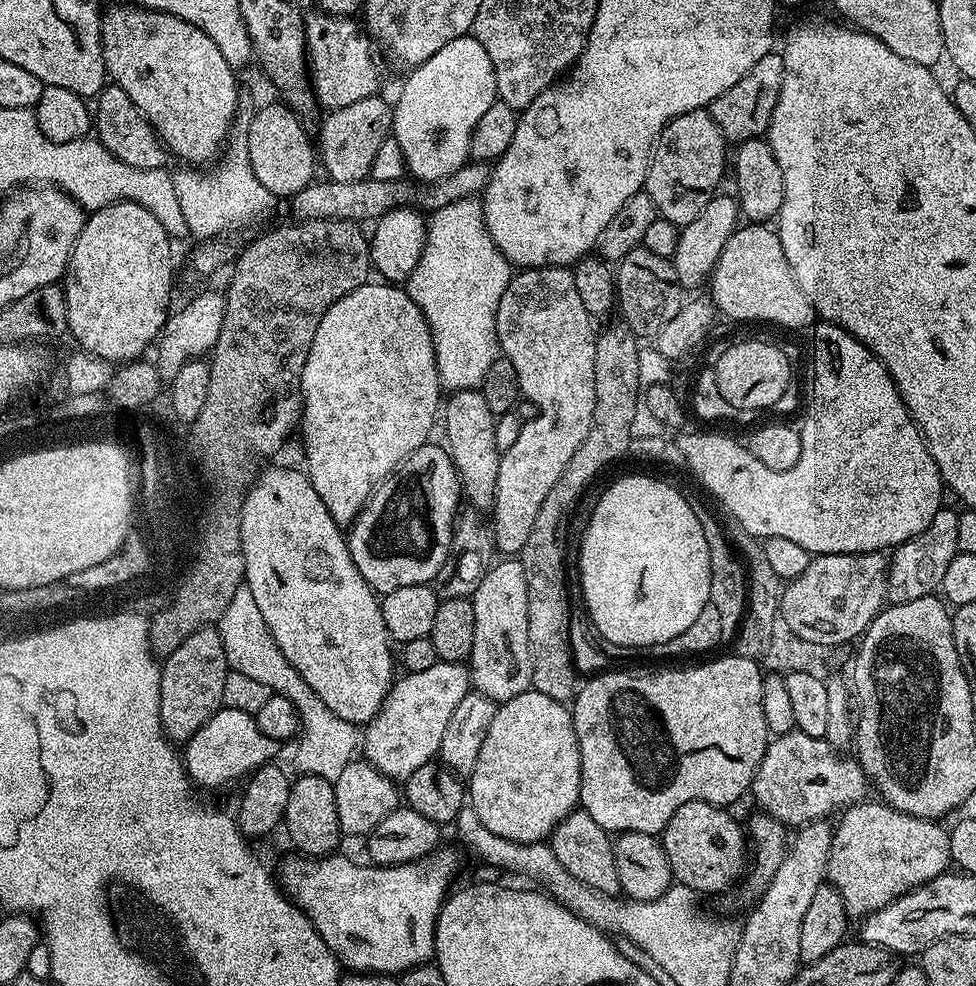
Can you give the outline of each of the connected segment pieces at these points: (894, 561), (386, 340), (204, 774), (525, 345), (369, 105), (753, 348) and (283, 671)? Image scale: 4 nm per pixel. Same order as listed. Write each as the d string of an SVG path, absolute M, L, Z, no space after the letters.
M940 508L930 526L914 538L900 544L888 561L888 595L894 604L914 602L914 598L933 595L939 589L958 546L958 512L955 508Z
M375 282L359 284L354 290L350 290L350 294L338 298L338 302L334 302L334 306L330 306L330 310L326 310L322 322L318 322L318 330L314 330L314 342L310 346L310 354L306 354L306 366L302 370L300 379L302 419L298 425L298 432L299 435L304 435L304 456L308 459L306 475L314 486L314 490L318 490L318 498L322 498L326 510L330 510L330 518L334 518L334 522L341 526L351 525L383 480L387 476L391 476L400 467L403 460L410 458L410 454L414 454L414 450L429 443L431 436L428 435L431 434L435 424L437 427L438 413L442 408L440 375L427 318L422 314L422 310L418 310L414 298L410 298L410 294L403 287L392 282L376 283L380 284L375 284Z
M235 706L221 707L211 718L198 730L196 734L186 741L182 748L182 763L188 774L188 779L193 785L201 784L204 788L224 788L235 780L243 781L253 770L261 764L269 763L270 758L276 752L277 741L268 736L262 730L258 730L258 722L255 715L244 713Z
M567 267L526 268L517 271L506 286L496 311L496 337L500 351L518 370L518 382L523 399L536 404L540 413L532 421L525 423L518 434L514 446L503 449L498 466L498 482L494 492L494 502L490 509L490 524L494 529L494 548L497 553L512 558L523 553L526 538L534 527L534 518L542 507L546 494L550 494L554 482L562 478L562 470L574 458L574 450L582 446L582 438L590 430L594 418L594 354L596 336L592 332L593 317L588 315L586 306L574 286L574 278Z
M377 94L350 102L350 106L333 108L320 124L320 144L318 140L318 164L323 175L334 182L358 182L369 179L374 154L378 146L390 139L392 134L393 105Z
M740 340L737 344L730 345L717 358L714 371L722 398L726 398L726 402L730 402L730 406L741 413L756 412L759 408L775 409L787 384L794 380L787 354L778 345L767 344L764 340Z
M246 584L234 590L234 598L222 610L218 621L218 631L226 654L226 662L233 673L245 674L255 681L268 686L273 695L286 697L296 708L300 736L292 758L296 772L326 778L335 783L342 770L355 757L360 742L360 734L355 725L338 718L336 714L316 694L310 690L300 672L286 662L281 648L265 626L265 619L259 613L258 602Z

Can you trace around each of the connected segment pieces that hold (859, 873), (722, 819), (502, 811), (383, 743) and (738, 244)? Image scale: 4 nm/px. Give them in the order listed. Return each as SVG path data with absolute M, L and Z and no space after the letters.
M861 802L843 809L840 821L835 821L832 833L832 849L828 855L827 883L842 894L849 917L863 918L882 910L899 896L905 896L915 888L929 884L934 878L945 875L952 864L948 828L943 823L926 818L914 818L883 802Z
M701 800L686 802L686 806L678 806L678 810L674 810L670 822L664 827L662 843L675 883L686 885L691 892L703 894L703 892L724 892L736 879L736 883L741 879L746 868L750 844L746 839L745 825L741 821L739 824L728 812L731 811L727 807Z
M535 690L503 701L496 709L494 722L490 722L490 730L486 730L486 742L482 742L478 763L467 781L466 796L482 826L498 838L531 844L547 841L580 803L580 751L569 705Z
M437 662L430 670L419 674L404 672L401 677L393 683L378 714L362 732L363 759L397 782L408 780L418 766L437 759L450 714L470 691L470 672L463 663Z
M748 222L737 227L733 232L710 277L711 303L719 315L721 312L722 315L729 316L732 320L765 320L768 324L781 324L784 328L806 327L805 329L807 329L814 320L812 303L808 301L806 294L798 286L798 282L786 262L779 231L772 229L771 232L768 227L769 225L764 222Z

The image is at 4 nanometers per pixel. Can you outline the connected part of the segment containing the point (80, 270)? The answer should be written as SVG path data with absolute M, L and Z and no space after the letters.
M111 204L85 219L62 280L68 332L83 351L109 362L131 362L153 347L170 315L172 247L162 222L137 204Z

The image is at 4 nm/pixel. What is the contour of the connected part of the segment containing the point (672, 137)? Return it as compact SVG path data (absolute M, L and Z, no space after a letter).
M695 108L674 118L660 131L656 147L652 149L643 191L648 193L663 219L683 226L694 222L694 218L702 214L702 206L706 206L706 202L710 202L719 189L716 187L724 176L724 168L726 172L724 147L724 135L718 130L711 111L703 108Z

